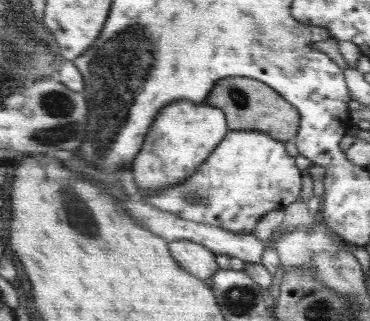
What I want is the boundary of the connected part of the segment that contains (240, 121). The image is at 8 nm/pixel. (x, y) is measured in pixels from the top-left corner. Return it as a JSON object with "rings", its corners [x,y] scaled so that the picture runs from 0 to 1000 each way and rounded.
{"rings":[[[627,237],[597,246],[573,283],[551,321],[597,336],[597,346],[611,352],[616,389],[630,408],[716,408],[722,421],[743,424],[759,445],[781,439],[808,414],[811,349],[719,259],[657,237]]]}

